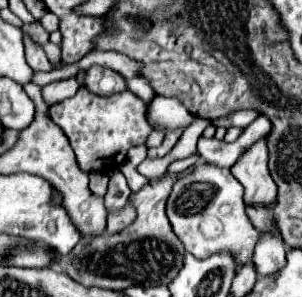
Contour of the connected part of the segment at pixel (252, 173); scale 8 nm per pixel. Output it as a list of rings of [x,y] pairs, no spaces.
[[[268,136],[254,142],[230,172],[244,186],[244,202],[246,204],[268,204],[276,198],[276,184],[268,172]]]

